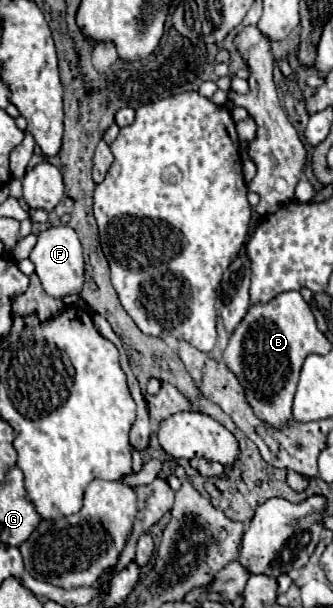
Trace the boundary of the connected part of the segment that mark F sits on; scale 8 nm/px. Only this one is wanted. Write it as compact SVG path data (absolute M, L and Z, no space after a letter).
M68 225L48 227L38 235L38 243L30 253L30 261L36 265L36 275L48 295L60 299L68 295L82 295L84 285L84 251L76 231Z

